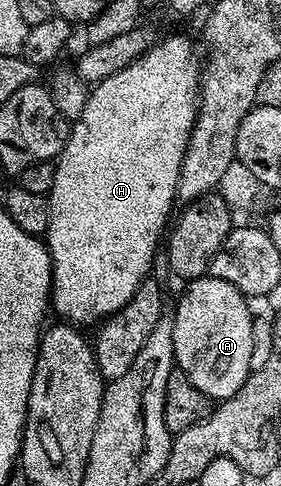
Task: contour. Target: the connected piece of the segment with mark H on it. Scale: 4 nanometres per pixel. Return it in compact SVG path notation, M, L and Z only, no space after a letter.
M168 37L165 41L164 38L157 40L154 48L147 49L138 59L134 59L134 63L130 63L130 67L122 67L122 71L118 71L118 75L110 75L91 86L86 105L82 109L82 113L71 122L68 141L54 162L56 166L54 187L46 194L50 207L50 223L46 234L46 244L48 253L52 257L50 305L54 313L56 309L57 315L60 316L57 318L67 319L77 327L92 324L95 326L111 317L112 314L117 313L122 307L126 307L126 303L130 303L134 291L138 291L140 284L149 280L151 273L148 272L153 272L154 262L158 256L156 248L159 245L161 248L162 238L165 236L170 225L170 218L173 216L172 204L177 204L178 201L176 188L180 182L180 172L182 171L184 156L188 150L188 140L196 122L196 110L200 99L201 72L202 61L201 58L200 61L196 58L196 49L192 46L191 39L188 37Z

